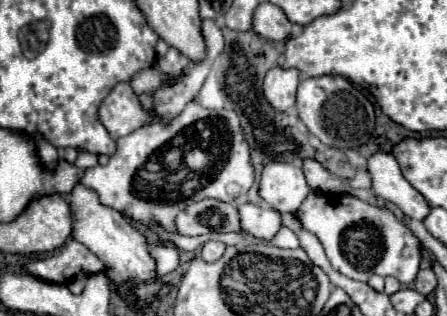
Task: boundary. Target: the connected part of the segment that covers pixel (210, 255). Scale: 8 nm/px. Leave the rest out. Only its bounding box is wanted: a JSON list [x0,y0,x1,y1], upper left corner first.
[200,241,226,263]

